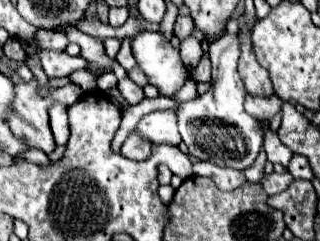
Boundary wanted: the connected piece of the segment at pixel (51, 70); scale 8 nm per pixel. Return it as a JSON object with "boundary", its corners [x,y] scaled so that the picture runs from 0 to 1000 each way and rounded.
{"boundary":[[[128,212],[128,270],[147,320],[216,320],[228,295],[272,286],[272,253],[259,237],[216,237],[203,212]]]}

